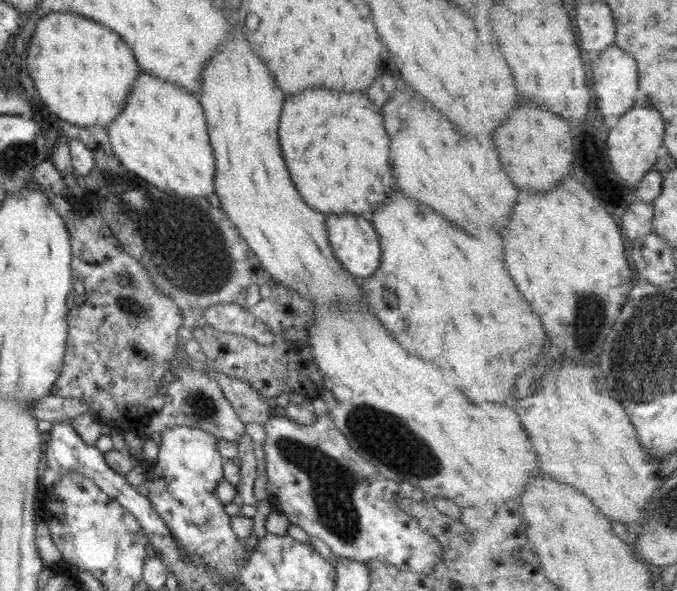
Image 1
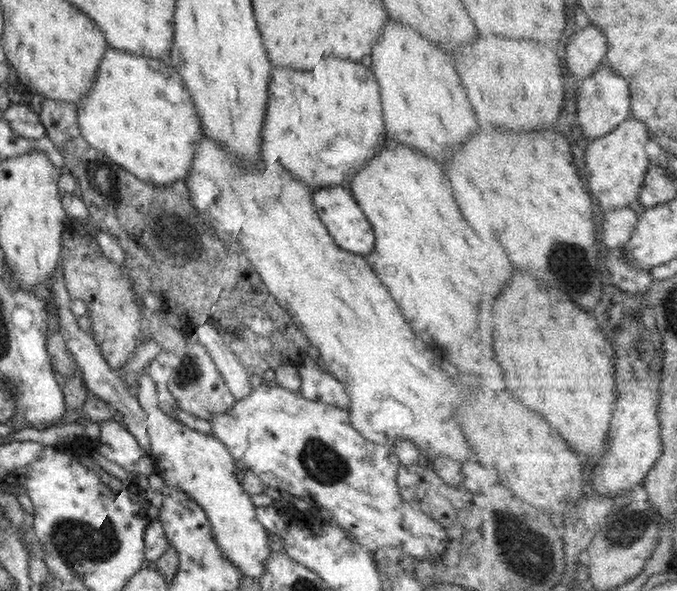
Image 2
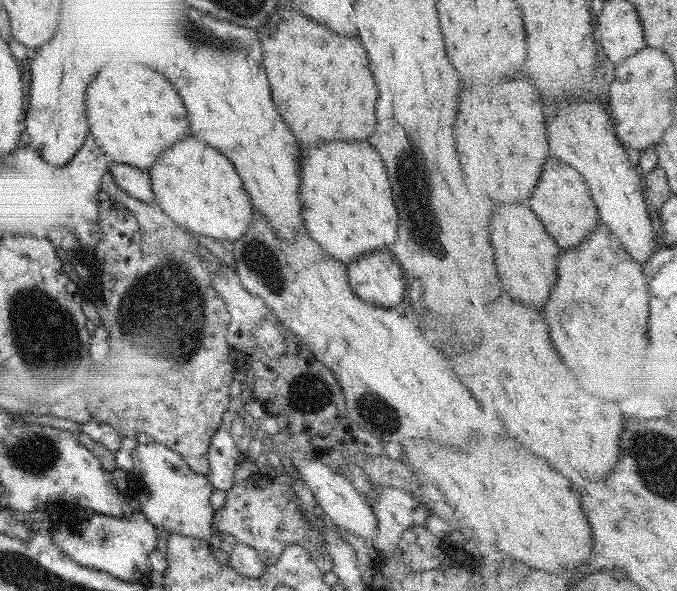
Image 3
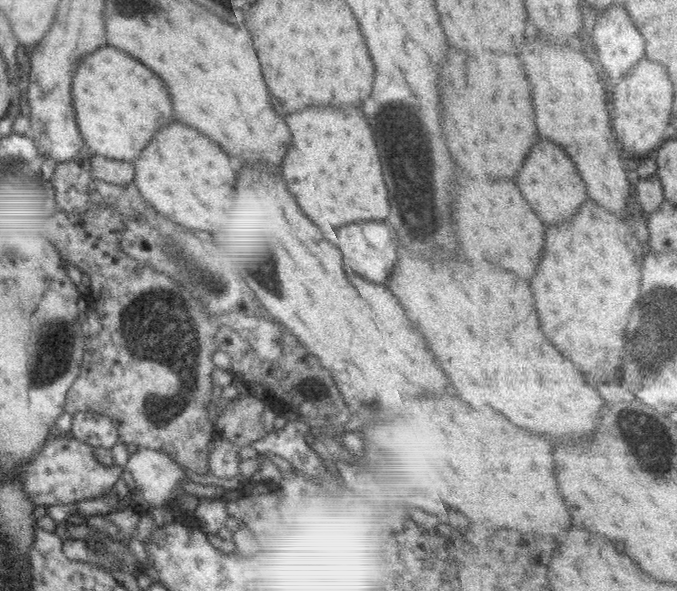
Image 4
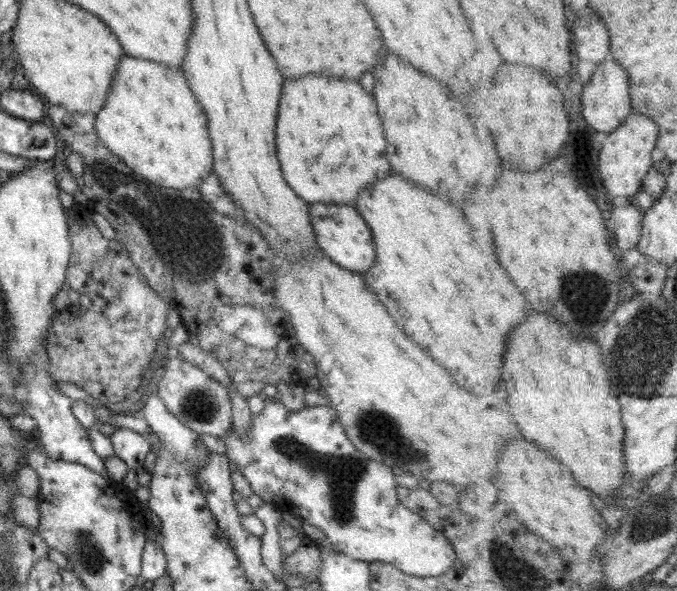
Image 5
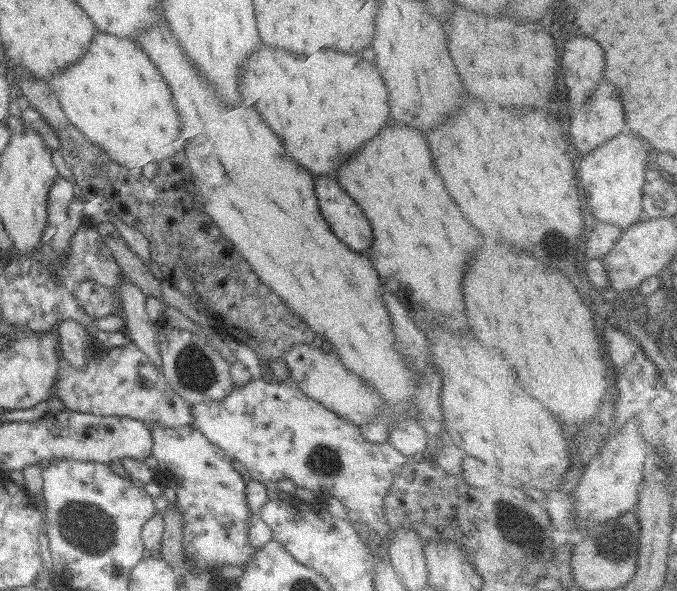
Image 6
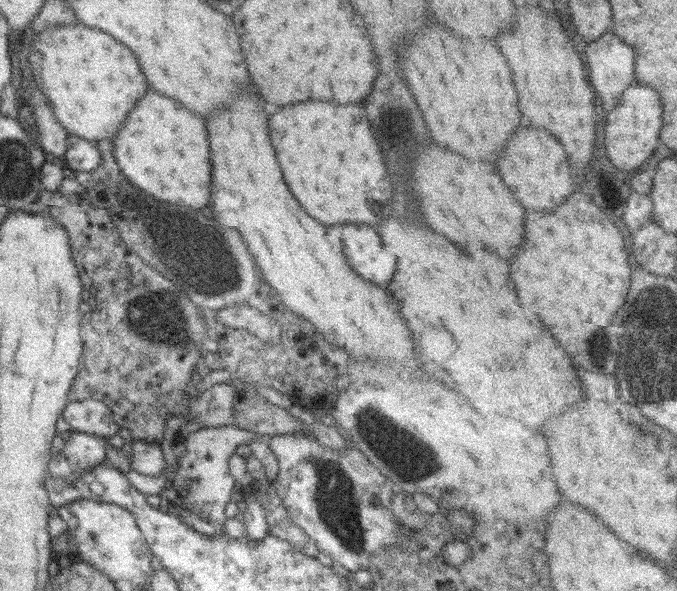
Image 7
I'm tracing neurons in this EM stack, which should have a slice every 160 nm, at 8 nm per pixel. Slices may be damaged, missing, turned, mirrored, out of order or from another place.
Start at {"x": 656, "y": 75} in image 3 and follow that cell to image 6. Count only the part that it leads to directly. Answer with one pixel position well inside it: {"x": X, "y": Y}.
{"x": 614, "y": 177}

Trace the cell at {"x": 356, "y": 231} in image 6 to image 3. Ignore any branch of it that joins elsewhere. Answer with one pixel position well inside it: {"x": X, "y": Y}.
{"x": 376, "y": 277}

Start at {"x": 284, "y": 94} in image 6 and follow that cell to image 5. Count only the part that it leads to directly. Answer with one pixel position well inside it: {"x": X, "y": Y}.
{"x": 329, "y": 143}

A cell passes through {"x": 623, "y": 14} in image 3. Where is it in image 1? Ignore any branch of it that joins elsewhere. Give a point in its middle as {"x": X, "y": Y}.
{"x": 615, "y": 80}

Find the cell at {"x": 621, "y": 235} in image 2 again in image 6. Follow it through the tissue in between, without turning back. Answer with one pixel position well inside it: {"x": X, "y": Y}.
{"x": 604, "y": 237}

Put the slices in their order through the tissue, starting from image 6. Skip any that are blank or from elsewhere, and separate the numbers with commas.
6, 2, 5, 1, 7, 4, 3

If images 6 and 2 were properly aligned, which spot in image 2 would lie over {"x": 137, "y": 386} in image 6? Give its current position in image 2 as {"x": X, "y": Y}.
{"x": 126, "y": 399}

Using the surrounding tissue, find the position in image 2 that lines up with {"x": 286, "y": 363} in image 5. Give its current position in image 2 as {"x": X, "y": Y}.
{"x": 290, "y": 355}

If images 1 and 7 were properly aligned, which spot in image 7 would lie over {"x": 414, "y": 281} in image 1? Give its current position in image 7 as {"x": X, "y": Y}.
{"x": 422, "y": 283}

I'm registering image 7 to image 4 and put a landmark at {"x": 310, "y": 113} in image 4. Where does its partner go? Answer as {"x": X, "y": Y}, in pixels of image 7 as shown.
{"x": 306, "y": 121}

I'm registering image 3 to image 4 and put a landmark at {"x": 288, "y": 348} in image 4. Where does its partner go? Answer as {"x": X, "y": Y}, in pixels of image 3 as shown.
{"x": 289, "y": 346}

